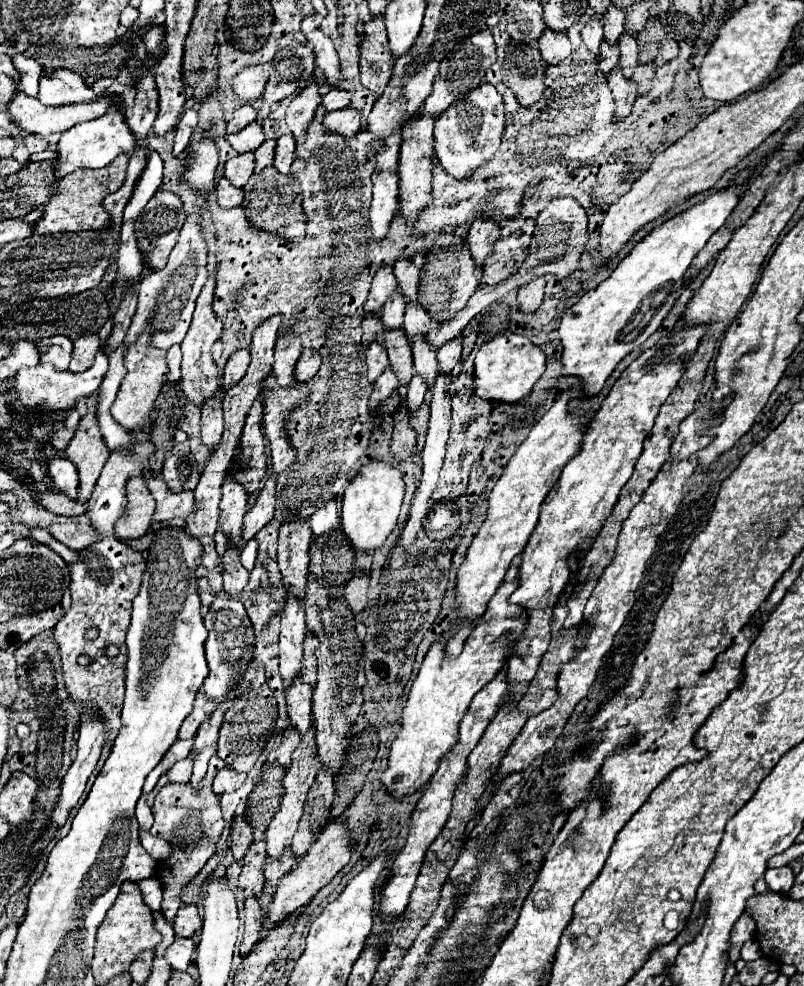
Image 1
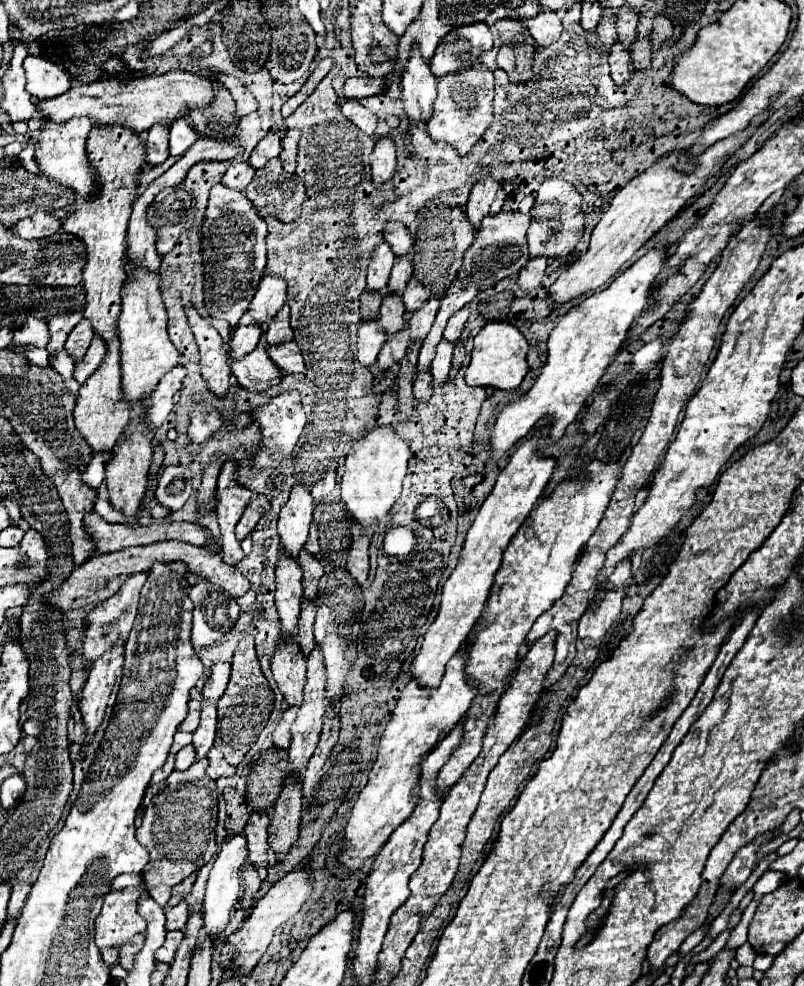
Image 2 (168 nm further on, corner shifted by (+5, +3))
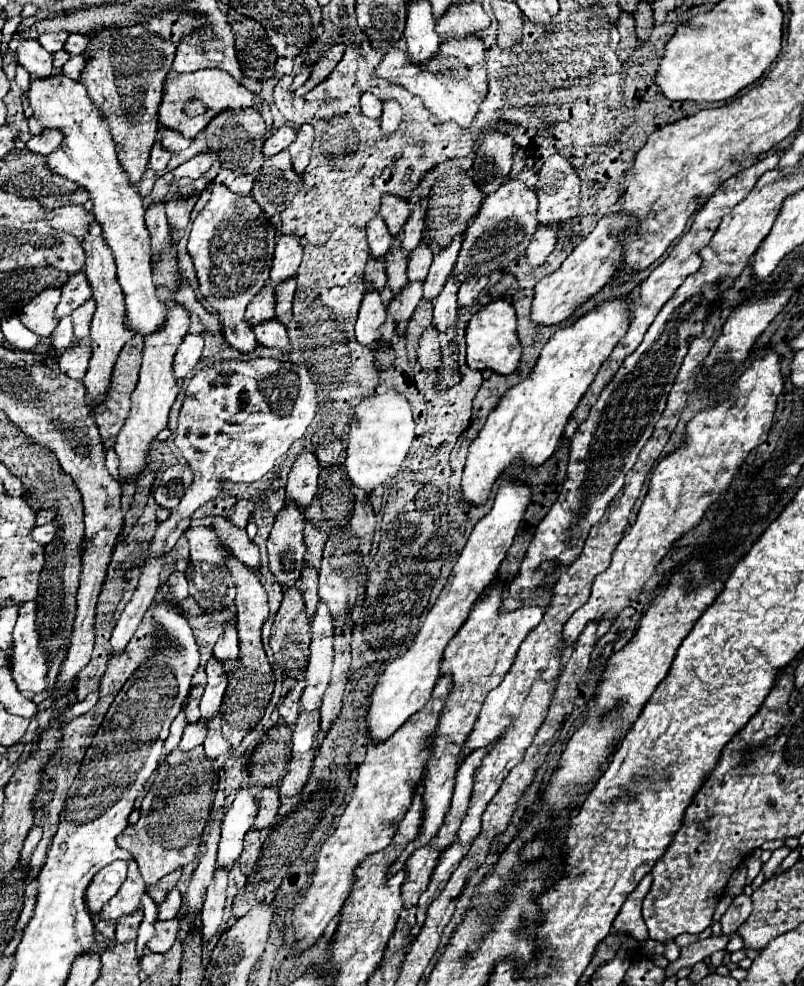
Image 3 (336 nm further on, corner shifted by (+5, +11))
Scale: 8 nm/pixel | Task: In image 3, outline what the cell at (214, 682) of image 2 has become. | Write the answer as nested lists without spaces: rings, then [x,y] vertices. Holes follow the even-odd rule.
[[[226,623],[222,637],[214,645],[214,659],[220,665],[224,665],[226,661],[238,659],[238,635],[236,635],[236,627],[232,623]]]

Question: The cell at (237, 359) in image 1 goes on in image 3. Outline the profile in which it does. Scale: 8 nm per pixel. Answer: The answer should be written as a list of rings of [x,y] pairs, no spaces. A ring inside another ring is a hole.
[[[262,289],[254,297],[254,301],[250,301],[250,305],[246,309],[246,321],[248,321],[248,325],[254,327],[254,325],[260,325],[262,321],[274,319],[274,303],[276,303],[274,293]]]

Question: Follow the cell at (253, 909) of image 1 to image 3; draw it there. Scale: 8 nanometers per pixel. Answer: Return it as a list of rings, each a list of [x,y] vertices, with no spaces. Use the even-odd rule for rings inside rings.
[[[250,829],[246,833],[244,839],[244,851],[240,855],[240,869],[244,875],[250,875],[256,867],[258,861],[258,853],[260,853],[260,831],[258,829]]]

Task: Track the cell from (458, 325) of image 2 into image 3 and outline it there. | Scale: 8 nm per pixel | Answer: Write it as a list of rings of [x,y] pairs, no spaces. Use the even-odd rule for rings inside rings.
[[[466,281],[460,285],[460,291],[458,291],[458,305],[460,307],[468,307],[472,305],[478,295],[482,291],[482,281]]]

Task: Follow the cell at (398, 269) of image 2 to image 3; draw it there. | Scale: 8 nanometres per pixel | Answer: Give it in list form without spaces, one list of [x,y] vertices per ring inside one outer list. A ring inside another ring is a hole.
[[[416,205],[416,207],[412,209],[410,219],[406,221],[406,225],[404,225],[404,229],[402,229],[402,237],[404,237],[404,239],[402,239],[400,247],[402,247],[404,257],[410,257],[410,253],[414,251],[414,247],[420,245],[420,241],[422,241],[422,231],[424,231],[424,209],[422,209],[422,205]]]

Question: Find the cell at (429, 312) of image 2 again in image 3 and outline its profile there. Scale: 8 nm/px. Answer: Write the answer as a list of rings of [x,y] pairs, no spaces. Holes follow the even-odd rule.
[[[456,235],[446,249],[442,249],[440,253],[434,255],[428,277],[424,281],[424,297],[422,297],[422,301],[434,301],[434,297],[438,297],[438,293],[442,291],[442,285],[446,285],[446,281],[448,281],[452,269],[454,269],[458,251],[462,247],[462,241],[464,241],[464,237]]]

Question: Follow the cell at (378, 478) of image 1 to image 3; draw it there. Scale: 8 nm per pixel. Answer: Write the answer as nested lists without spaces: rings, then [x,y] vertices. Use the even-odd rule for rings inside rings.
[[[388,391],[384,395],[364,399],[356,407],[356,415],[358,421],[350,427],[344,465],[352,485],[364,489],[370,495],[376,487],[396,477],[414,441],[414,419],[406,397],[396,391]]]

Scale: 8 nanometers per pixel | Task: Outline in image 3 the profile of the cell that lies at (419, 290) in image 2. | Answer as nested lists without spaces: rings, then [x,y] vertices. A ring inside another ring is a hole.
[[[422,241],[410,255],[408,259],[408,281],[424,281],[426,273],[430,269],[432,263],[432,253],[428,249],[428,245]]]

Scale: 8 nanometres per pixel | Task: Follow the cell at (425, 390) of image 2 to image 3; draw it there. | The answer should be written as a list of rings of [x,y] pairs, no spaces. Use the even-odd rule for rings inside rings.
[[[430,325],[420,339],[420,347],[416,351],[416,361],[420,367],[440,367],[440,341],[436,337],[436,329]]]

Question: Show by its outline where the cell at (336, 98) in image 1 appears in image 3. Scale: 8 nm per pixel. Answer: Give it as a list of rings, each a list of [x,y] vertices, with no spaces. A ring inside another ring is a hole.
[[[468,35],[464,39],[448,39],[440,43],[438,53],[430,59],[426,69],[412,65],[412,61],[406,55],[406,49],[390,49],[374,69],[374,75],[396,85],[402,85],[410,93],[418,95],[424,101],[424,107],[430,113],[434,113],[434,117],[440,123],[454,121],[464,129],[470,127],[478,113],[478,107],[482,105],[488,93],[484,43],[476,35]]]

